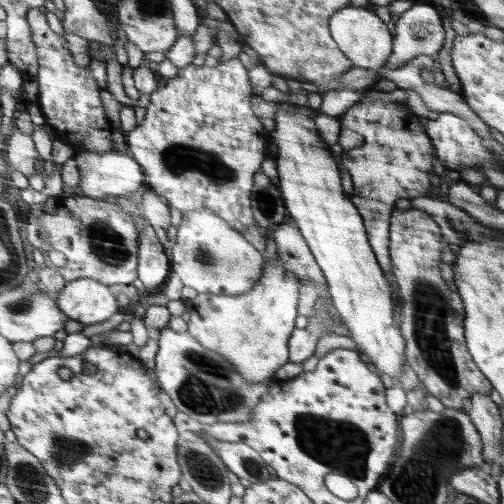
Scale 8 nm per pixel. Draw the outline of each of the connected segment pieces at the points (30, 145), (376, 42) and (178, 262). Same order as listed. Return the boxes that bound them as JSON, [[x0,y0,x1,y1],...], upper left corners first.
[[5,127,40,178],[330,6,395,69],[173,208,264,295]]

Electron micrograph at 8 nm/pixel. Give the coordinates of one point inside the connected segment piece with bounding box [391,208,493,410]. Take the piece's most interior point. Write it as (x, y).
(433, 320)

